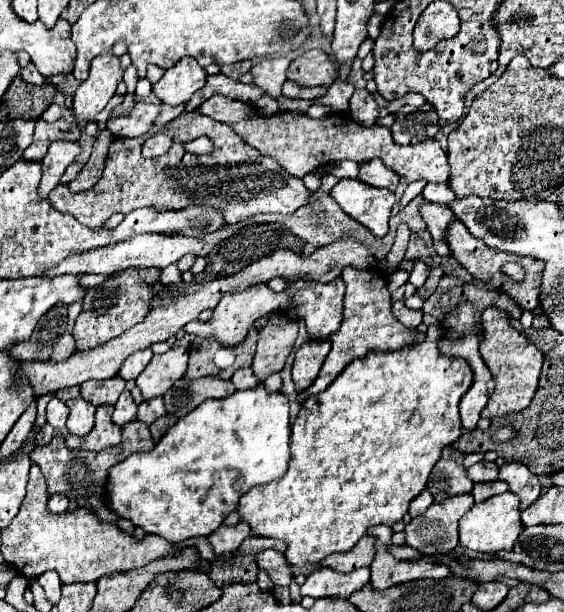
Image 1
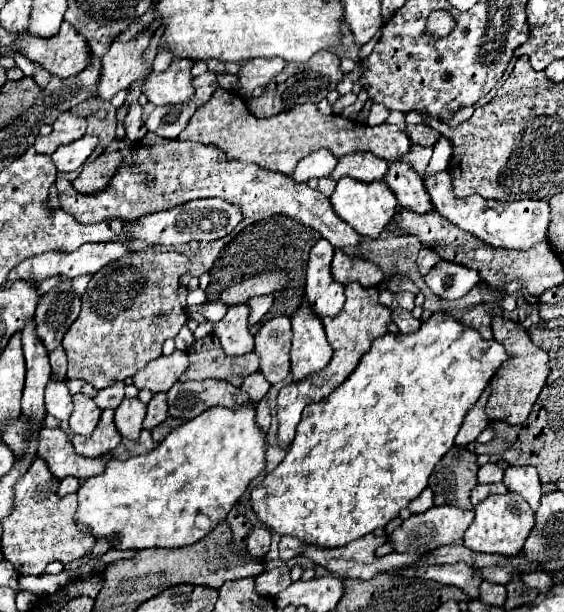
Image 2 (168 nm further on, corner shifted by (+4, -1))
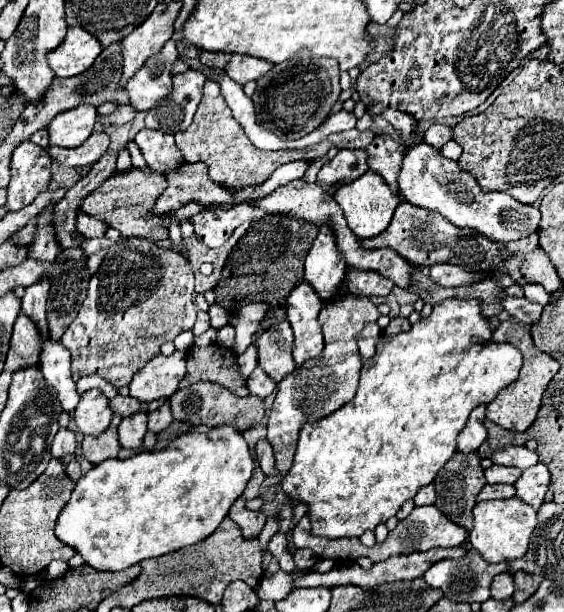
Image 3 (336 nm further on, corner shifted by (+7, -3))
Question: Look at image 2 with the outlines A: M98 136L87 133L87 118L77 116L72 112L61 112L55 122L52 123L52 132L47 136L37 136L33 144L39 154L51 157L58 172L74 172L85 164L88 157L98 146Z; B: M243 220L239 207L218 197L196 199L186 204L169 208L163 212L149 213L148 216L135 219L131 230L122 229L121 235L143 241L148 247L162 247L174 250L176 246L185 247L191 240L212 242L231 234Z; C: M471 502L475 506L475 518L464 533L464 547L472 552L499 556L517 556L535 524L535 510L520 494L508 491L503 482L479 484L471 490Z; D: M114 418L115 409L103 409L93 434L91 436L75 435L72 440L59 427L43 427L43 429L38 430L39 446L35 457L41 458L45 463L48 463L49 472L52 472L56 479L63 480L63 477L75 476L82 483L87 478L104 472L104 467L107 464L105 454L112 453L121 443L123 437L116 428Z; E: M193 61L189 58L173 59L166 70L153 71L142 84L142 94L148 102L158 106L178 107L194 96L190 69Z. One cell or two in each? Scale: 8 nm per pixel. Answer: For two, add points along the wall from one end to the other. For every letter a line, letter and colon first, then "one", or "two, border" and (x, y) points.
A: two, border (86, 133), (72, 142), (60, 145), (51, 156)
B: one
C: two, border (508, 492), (488, 495), (475, 506)
D: two, border (72, 440), (72, 447), (81, 455), (85, 457), (103, 457)
E: one

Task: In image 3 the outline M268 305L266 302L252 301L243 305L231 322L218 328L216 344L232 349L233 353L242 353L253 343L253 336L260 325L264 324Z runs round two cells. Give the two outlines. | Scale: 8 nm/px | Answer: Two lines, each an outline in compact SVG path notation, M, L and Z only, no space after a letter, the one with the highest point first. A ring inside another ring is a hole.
M252 301L243 305L236 315L231 316L236 331L235 343L232 346L233 353L242 353L253 343L253 336L259 326L264 324L267 312L266 302Z
M233 322L227 323L227 325L218 328L216 344L224 346L225 349L232 349L233 343L235 343L236 331Z

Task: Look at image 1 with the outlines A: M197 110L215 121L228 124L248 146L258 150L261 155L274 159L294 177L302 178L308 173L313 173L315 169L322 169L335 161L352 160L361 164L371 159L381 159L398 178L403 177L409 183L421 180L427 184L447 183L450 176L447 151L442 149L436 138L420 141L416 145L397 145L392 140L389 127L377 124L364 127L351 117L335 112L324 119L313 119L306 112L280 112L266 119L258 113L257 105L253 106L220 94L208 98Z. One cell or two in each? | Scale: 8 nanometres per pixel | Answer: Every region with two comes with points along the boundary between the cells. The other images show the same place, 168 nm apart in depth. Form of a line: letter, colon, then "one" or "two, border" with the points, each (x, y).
A: one

